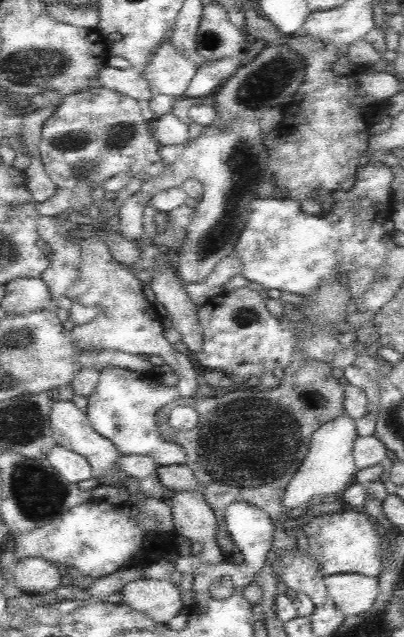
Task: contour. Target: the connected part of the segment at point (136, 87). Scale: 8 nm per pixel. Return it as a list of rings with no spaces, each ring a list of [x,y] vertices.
[[[106,64],[98,71],[96,80],[102,87],[115,90],[134,100],[148,102],[151,99],[152,90],[149,82],[138,70],[130,66],[122,69]]]

